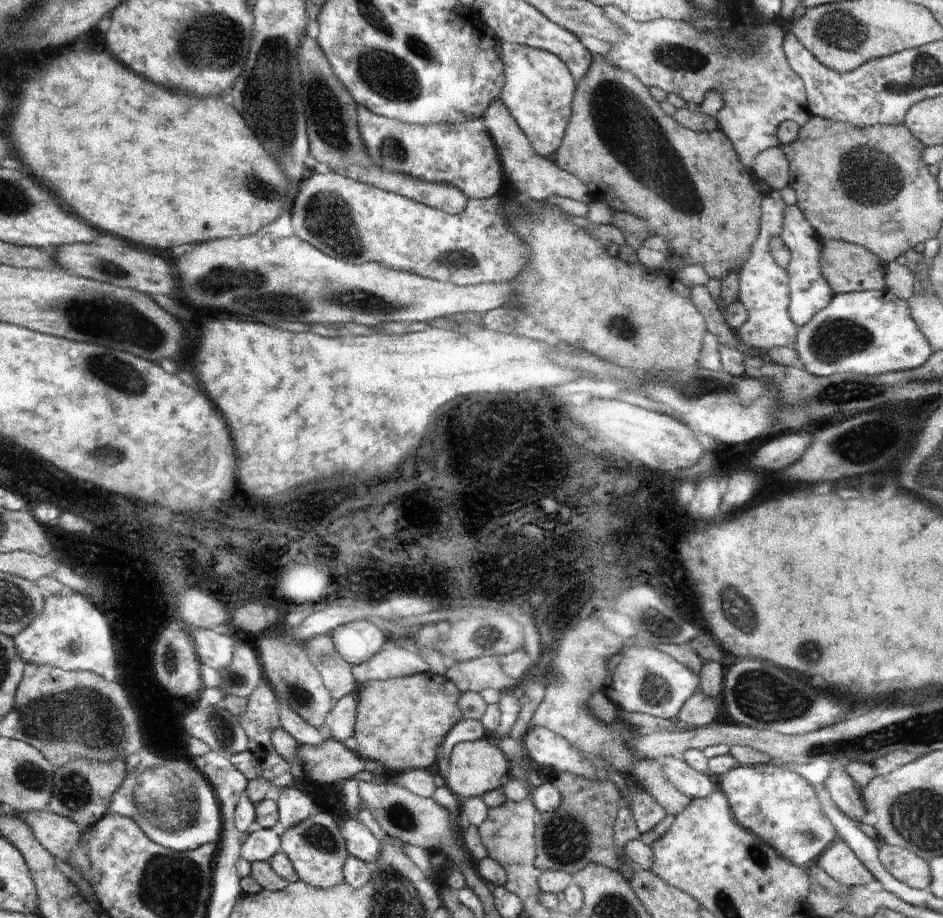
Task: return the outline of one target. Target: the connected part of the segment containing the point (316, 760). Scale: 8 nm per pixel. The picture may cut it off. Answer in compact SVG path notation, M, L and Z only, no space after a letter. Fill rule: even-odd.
M334 738L326 739L317 747L299 745L296 758L308 778L320 784L348 780L364 770L366 764L366 759Z

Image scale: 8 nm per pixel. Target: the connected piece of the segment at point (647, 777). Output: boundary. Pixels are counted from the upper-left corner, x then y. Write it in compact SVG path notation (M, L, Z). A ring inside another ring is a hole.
M655 759L636 762L630 775L634 782L649 792L660 803L660 806L664 807L668 815L681 813L692 800L671 783Z

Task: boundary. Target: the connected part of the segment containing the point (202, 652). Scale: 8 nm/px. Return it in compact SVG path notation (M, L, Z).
M189 626L192 634L192 642L196 644L196 654L199 654L200 662L204 662L210 668L221 668L228 664L233 657L237 638L230 635L221 635L212 628L198 628Z

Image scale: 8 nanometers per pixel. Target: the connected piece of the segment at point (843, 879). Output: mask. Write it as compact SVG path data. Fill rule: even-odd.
M841 840L832 843L816 861L826 874L849 887L860 887L874 879L873 874Z

